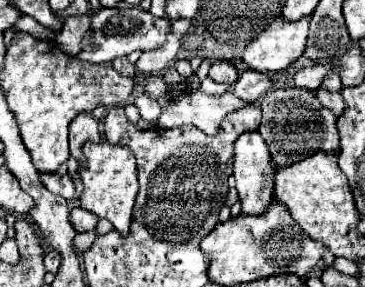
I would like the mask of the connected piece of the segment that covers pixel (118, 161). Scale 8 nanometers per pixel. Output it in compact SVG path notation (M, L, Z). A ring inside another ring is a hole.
M85 143L83 145L83 153L87 157L87 167L79 169L81 181L85 185L85 191L79 199L81 207L95 213L97 217L105 217L113 223L113 227L121 233L127 235L129 233L129 225L131 225L131 211L135 205L135 197L137 197L137 165L135 165L135 157L127 147L121 145L109 145L109 143Z

